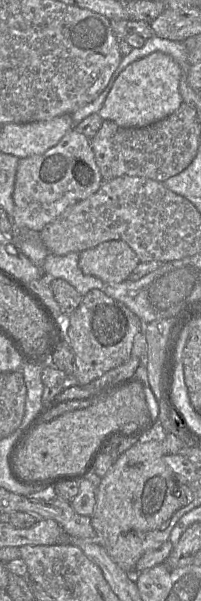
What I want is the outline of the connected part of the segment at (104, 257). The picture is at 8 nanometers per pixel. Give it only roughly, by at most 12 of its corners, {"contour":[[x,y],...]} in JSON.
{"contour":[[121,240],[79,254],[85,275],[127,280],[140,263]]}

